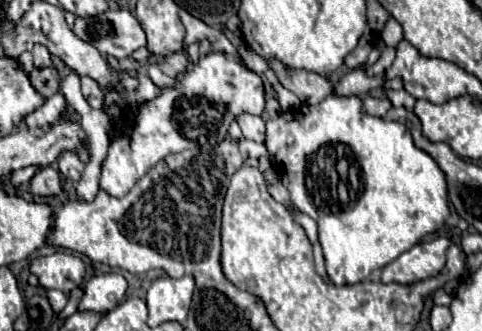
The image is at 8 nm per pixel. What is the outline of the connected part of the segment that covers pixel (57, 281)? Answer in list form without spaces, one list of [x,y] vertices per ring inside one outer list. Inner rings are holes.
[[[55,252],[51,256],[35,258],[29,270],[39,278],[41,288],[55,288],[67,294],[75,286],[81,286],[85,276],[83,260],[67,252]]]

